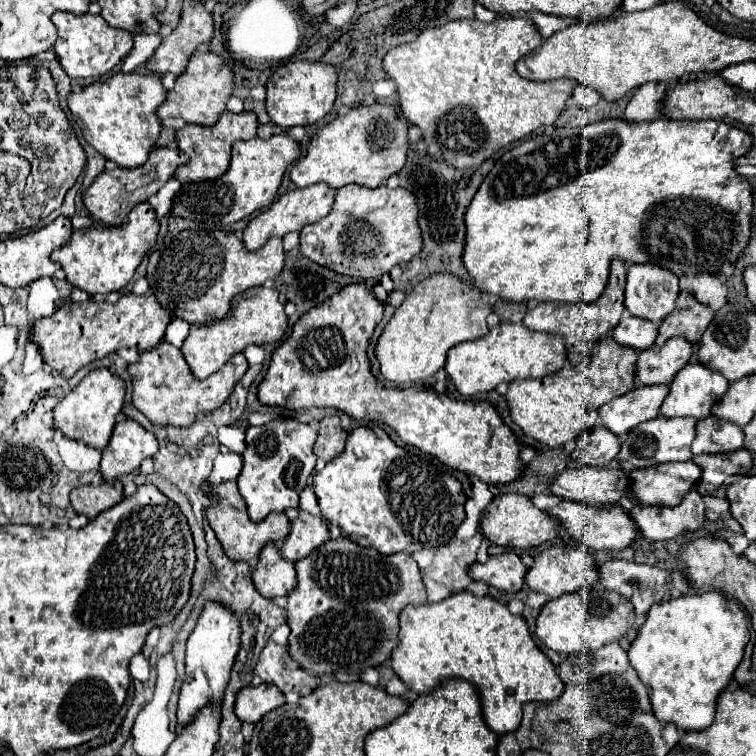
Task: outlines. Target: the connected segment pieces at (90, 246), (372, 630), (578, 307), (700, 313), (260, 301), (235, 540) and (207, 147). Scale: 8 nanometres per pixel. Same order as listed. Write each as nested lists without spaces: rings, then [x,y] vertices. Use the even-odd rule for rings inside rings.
[[[141,202],[129,212],[129,216],[121,226],[105,226],[95,222],[87,228],[75,230],[65,246],[53,250],[51,258],[61,264],[61,268],[67,274],[67,280],[73,286],[85,290],[87,294],[95,296],[119,292],[129,284],[145,254],[155,246],[157,232],[159,220],[155,216],[155,210],[151,208],[149,202]]]
[[[349,538],[329,540],[307,558],[295,564],[297,588],[289,594],[287,624],[291,628],[289,654],[301,668],[321,674],[359,674],[369,666],[381,666],[391,658],[393,648],[399,644],[399,612],[407,604],[427,602],[427,590],[421,580],[417,562],[409,554],[383,556],[373,548],[363,548]]]
[[[621,260],[611,262],[609,282],[599,296],[599,300],[591,304],[559,304],[559,302],[539,302],[535,308],[529,308],[523,324],[533,332],[547,332],[547,334],[559,334],[565,338],[567,358],[571,364],[581,364],[591,358],[593,346],[599,338],[607,336],[609,330],[613,330],[619,324],[619,318],[625,310],[623,306],[623,292],[625,292],[625,264]]]
[[[681,292],[675,302],[675,310],[659,326],[657,344],[665,344],[671,336],[685,336],[689,342],[699,342],[711,318],[713,312],[705,304],[699,304],[691,292]]]
[[[257,286],[245,290],[239,298],[235,308],[229,312],[227,318],[203,326],[191,326],[191,334],[185,338],[181,348],[191,372],[195,378],[207,378],[217,372],[233,354],[243,352],[251,344],[271,344],[279,342],[287,332],[287,314],[279,300],[279,292],[275,288]]]
[[[223,482],[223,484],[209,484],[205,486],[205,492],[211,500],[211,506],[205,510],[209,526],[215,530],[219,542],[223,544],[223,550],[231,560],[243,560],[243,562],[255,562],[263,550],[265,544],[275,542],[281,544],[281,540],[289,534],[289,518],[285,514],[269,514],[261,522],[251,522],[247,516],[245,500],[239,494],[237,482]]]
[[[223,112],[219,122],[215,126],[197,126],[197,124],[187,124],[181,130],[177,130],[177,146],[191,158],[189,164],[181,166],[175,172],[175,178],[181,184],[189,184],[189,182],[205,182],[205,180],[215,180],[221,174],[225,174],[225,170],[229,168],[229,160],[231,160],[231,146],[237,140],[251,140],[257,136],[257,116],[253,112],[241,112],[241,114],[233,114],[233,112]]]

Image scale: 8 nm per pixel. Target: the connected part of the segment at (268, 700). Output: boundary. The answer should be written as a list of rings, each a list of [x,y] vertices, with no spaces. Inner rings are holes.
[[[257,684],[245,686],[237,694],[235,714],[241,722],[259,722],[267,712],[285,704],[283,692],[275,688],[275,684]]]

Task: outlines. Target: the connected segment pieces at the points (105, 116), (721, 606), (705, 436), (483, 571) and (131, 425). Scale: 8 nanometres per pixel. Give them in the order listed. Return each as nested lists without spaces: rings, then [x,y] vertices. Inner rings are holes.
[[[115,74],[105,82],[89,84],[77,92],[69,94],[69,110],[83,132],[83,138],[101,152],[107,160],[123,166],[135,168],[147,162],[149,152],[161,132],[161,120],[157,108],[165,102],[167,90],[157,74]]]
[[[721,592],[681,596],[677,600],[659,602],[649,610],[647,622],[629,648],[629,662],[649,690],[655,718],[659,718],[663,724],[675,724],[683,730],[703,730],[713,724],[717,696],[733,680],[733,672],[743,658],[747,642],[747,616],[733,598],[727,598]]]
[[[707,416],[697,422],[697,436],[693,440],[693,454],[719,454],[743,448],[743,430],[737,424]]]
[[[503,552],[491,556],[485,564],[475,562],[473,566],[469,566],[469,576],[473,580],[485,582],[487,586],[493,586],[501,592],[519,592],[525,584],[525,572],[527,566],[515,552]]]
[[[121,420],[115,424],[113,436],[103,450],[101,474],[105,480],[131,474],[141,466],[145,458],[151,458],[157,452],[157,438],[153,432],[145,430],[135,420]]]

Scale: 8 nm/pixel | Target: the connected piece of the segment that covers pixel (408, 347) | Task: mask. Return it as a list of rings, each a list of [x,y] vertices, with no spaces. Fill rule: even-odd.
[[[451,274],[427,276],[405,296],[401,306],[395,308],[375,350],[385,380],[393,384],[425,380],[443,368],[449,348],[489,332],[485,318],[491,314],[491,306],[483,302],[483,294],[475,292],[475,288],[469,292],[461,288],[471,286]]]

